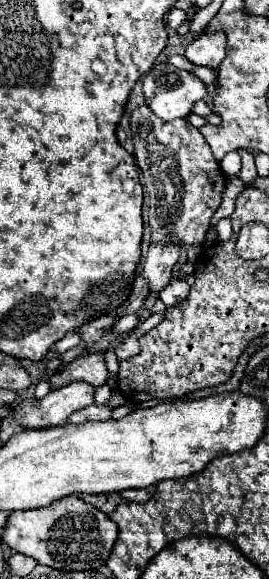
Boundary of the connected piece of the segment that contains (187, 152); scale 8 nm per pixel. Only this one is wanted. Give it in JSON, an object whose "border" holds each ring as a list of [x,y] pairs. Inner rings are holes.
{"border":[[[147,103],[135,107],[129,125],[135,145],[133,157],[149,195],[151,245],[201,245],[211,217],[221,205],[221,191],[225,189],[225,177],[201,131],[191,127],[187,119],[159,119]]]}

